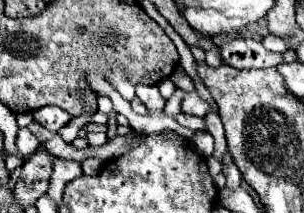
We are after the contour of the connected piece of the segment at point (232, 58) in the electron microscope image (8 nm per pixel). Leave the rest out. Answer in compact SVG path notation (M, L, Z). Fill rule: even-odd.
M235 37L219 47L221 59L225 65L235 69L261 69L261 67L277 67L283 63L281 53L271 53L263 47L261 41Z

